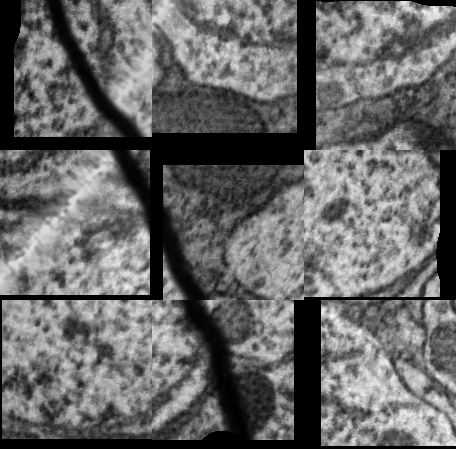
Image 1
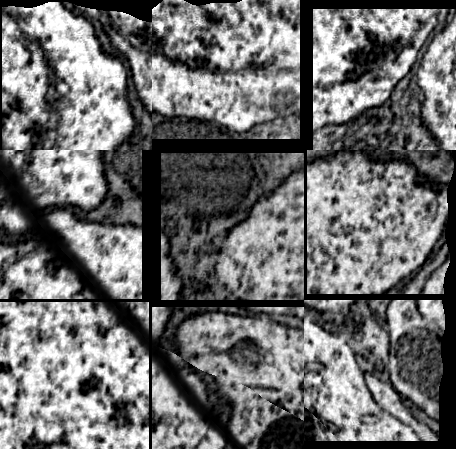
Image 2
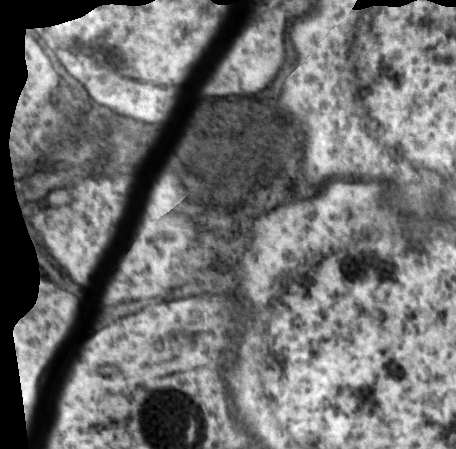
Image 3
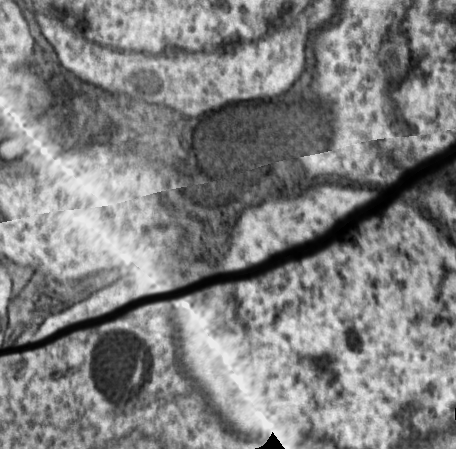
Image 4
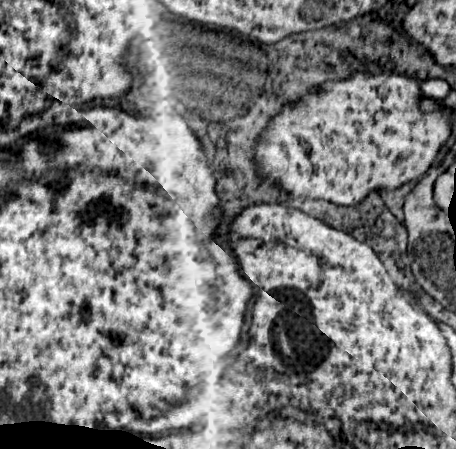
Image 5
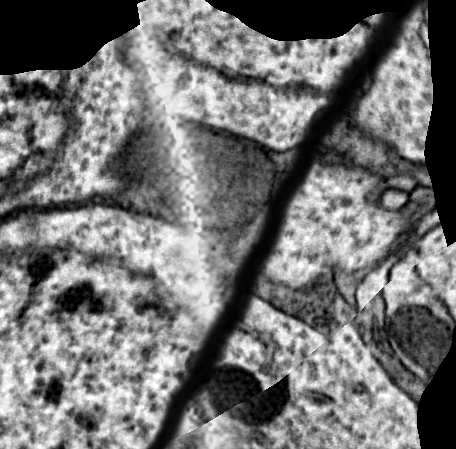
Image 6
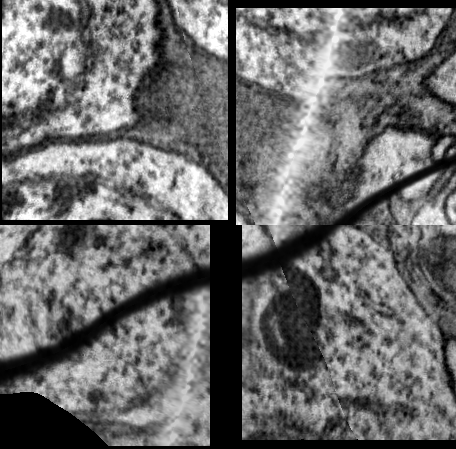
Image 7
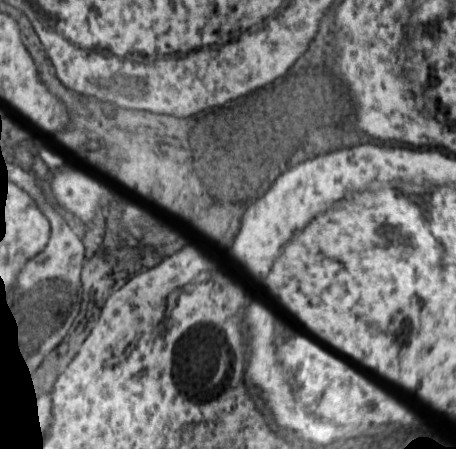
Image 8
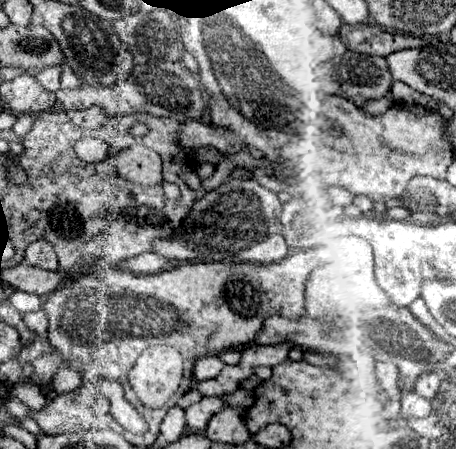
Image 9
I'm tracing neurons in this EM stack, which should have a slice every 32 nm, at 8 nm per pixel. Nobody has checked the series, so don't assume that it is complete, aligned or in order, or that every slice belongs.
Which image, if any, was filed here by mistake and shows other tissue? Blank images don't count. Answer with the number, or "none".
9

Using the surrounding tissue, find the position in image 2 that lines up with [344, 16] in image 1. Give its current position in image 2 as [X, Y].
[289, 21]

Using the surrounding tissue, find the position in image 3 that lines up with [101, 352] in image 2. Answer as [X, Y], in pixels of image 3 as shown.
[383, 339]

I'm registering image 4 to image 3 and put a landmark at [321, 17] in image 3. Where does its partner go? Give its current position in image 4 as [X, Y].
[339, 25]

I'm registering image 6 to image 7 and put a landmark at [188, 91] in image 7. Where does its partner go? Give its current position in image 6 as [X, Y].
[160, 153]

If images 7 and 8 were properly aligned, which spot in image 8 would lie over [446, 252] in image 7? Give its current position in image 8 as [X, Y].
[53, 297]

